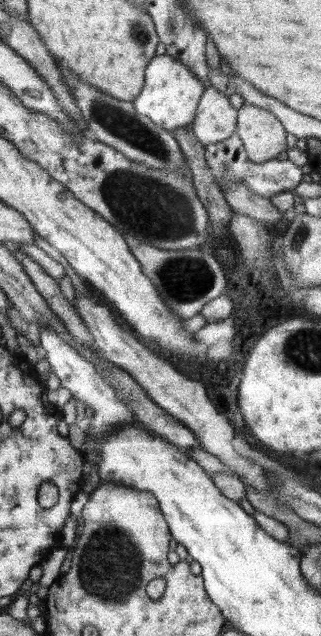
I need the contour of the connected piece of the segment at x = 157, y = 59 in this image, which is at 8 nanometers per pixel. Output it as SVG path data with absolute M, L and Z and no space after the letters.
M167 53L155 55L146 66L144 87L132 104L138 114L150 118L156 126L162 126L166 132L172 133L194 120L204 89L202 82L182 62L174 60Z

